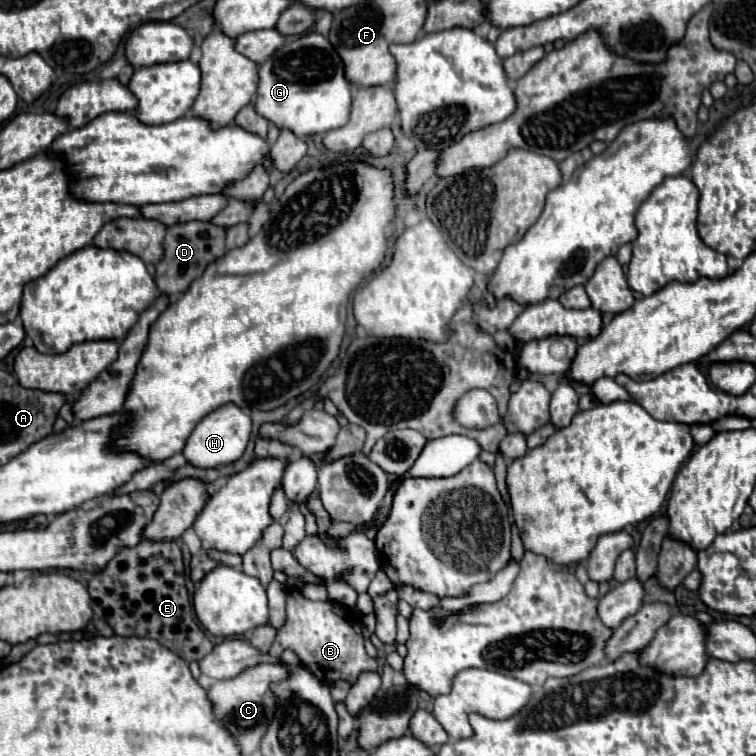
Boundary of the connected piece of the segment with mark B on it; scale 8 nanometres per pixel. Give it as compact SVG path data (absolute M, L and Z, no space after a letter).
M288 589L286 615L286 625L278 631L268 651L272 657L280 657L286 649L294 651L300 663L308 671L314 671L316 677L326 685L332 685L336 681L356 683L362 671L378 669L378 661L372 659L364 649L362 621L352 613L352 609L340 607L334 601L312 601L306 599L300 589Z

